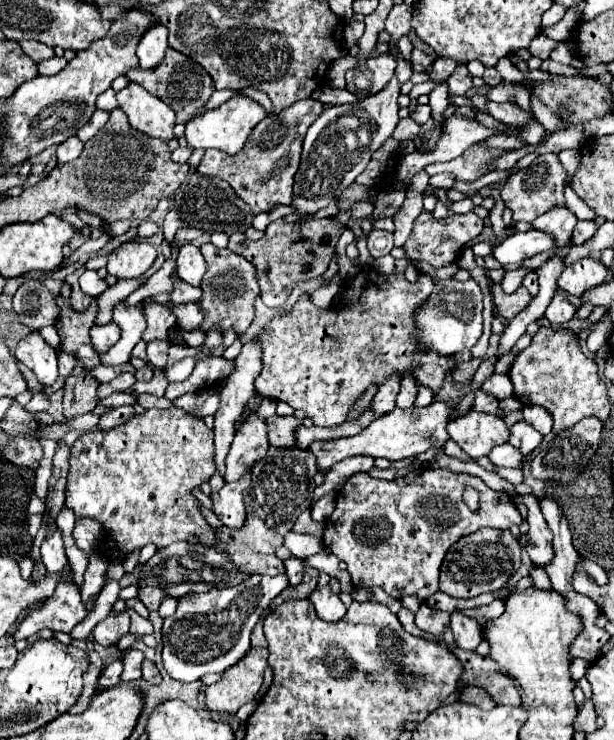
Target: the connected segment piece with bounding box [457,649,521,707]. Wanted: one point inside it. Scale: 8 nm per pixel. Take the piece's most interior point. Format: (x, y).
(483, 671)

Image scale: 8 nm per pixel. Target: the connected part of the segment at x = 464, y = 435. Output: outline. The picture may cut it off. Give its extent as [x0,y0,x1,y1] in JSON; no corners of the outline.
[447,409,509,459]

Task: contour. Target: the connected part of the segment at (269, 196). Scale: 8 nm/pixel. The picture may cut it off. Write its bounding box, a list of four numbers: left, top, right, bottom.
[201,99,325,215]

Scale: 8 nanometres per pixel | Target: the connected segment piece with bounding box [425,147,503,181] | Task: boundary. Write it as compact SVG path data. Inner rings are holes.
M467 149L467 153L463 153L461 157L453 159L447 163L433 163L433 165L427 165L425 171L429 175L435 175L435 173L451 173L455 175L455 179L461 179L461 181L475 181L477 177L481 177L481 173L487 171L489 167L489 161L497 155L501 155L503 151L485 151L485 149Z

